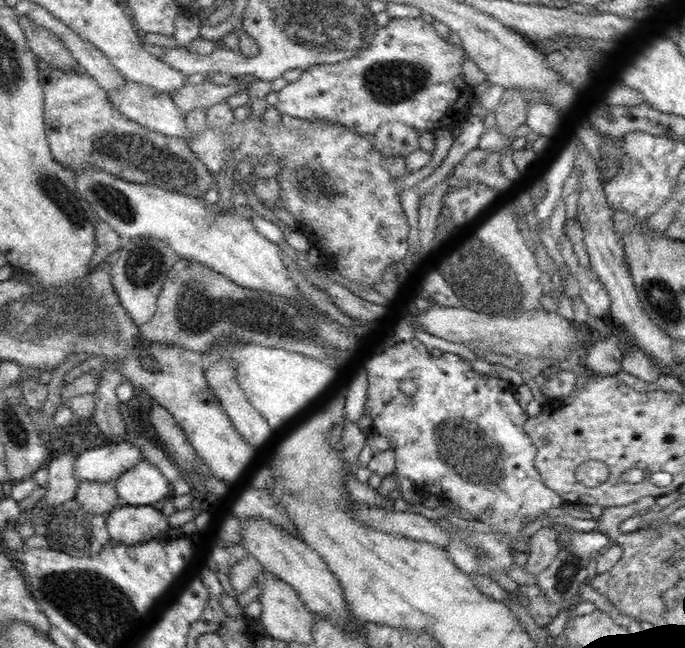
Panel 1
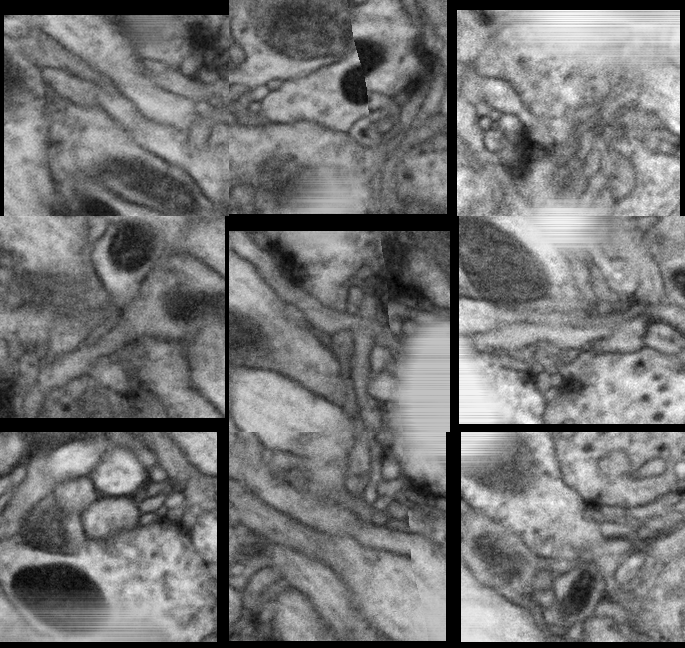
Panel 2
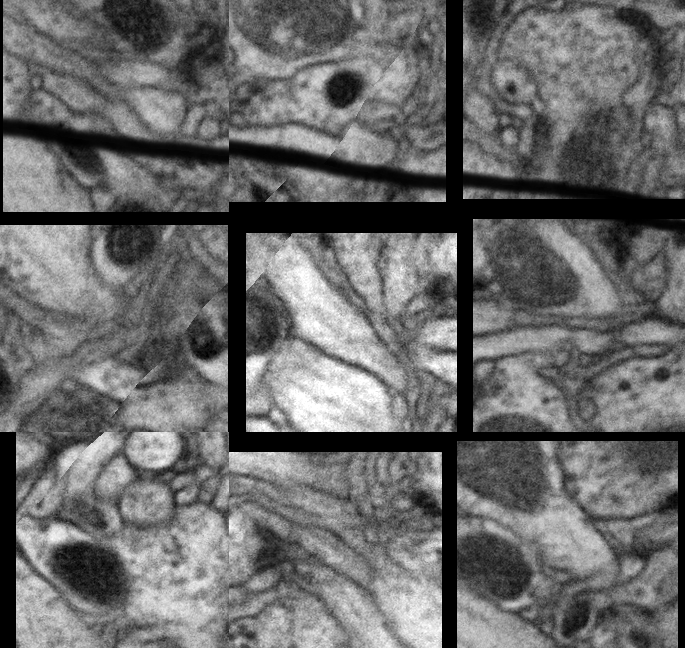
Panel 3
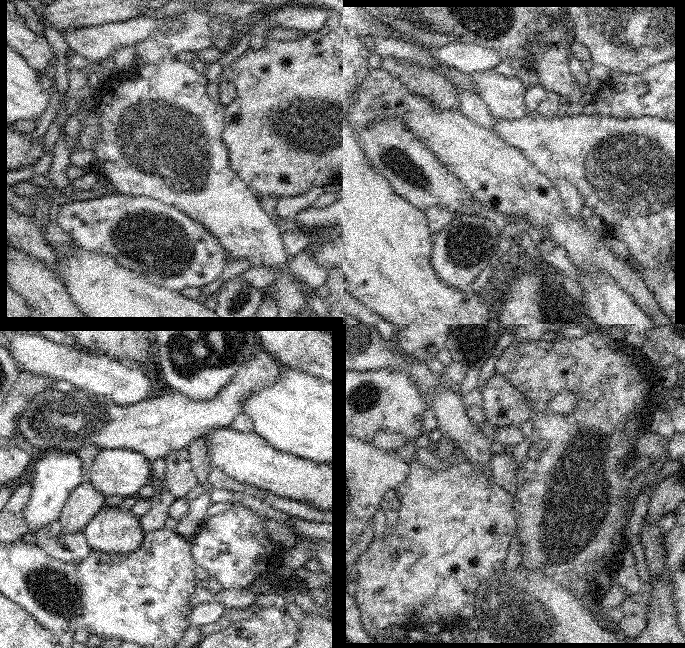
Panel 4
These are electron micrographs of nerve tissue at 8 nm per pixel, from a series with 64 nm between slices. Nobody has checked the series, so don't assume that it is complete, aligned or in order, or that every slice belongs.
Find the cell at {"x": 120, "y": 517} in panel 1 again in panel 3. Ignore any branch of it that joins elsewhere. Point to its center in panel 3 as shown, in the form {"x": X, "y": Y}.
{"x": 147, "y": 503}

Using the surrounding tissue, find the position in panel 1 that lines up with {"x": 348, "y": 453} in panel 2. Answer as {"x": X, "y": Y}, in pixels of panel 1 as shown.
{"x": 335, "y": 423}

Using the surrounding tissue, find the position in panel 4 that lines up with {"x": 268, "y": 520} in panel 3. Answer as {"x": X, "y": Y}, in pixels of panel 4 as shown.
{"x": 263, "y": 526}

